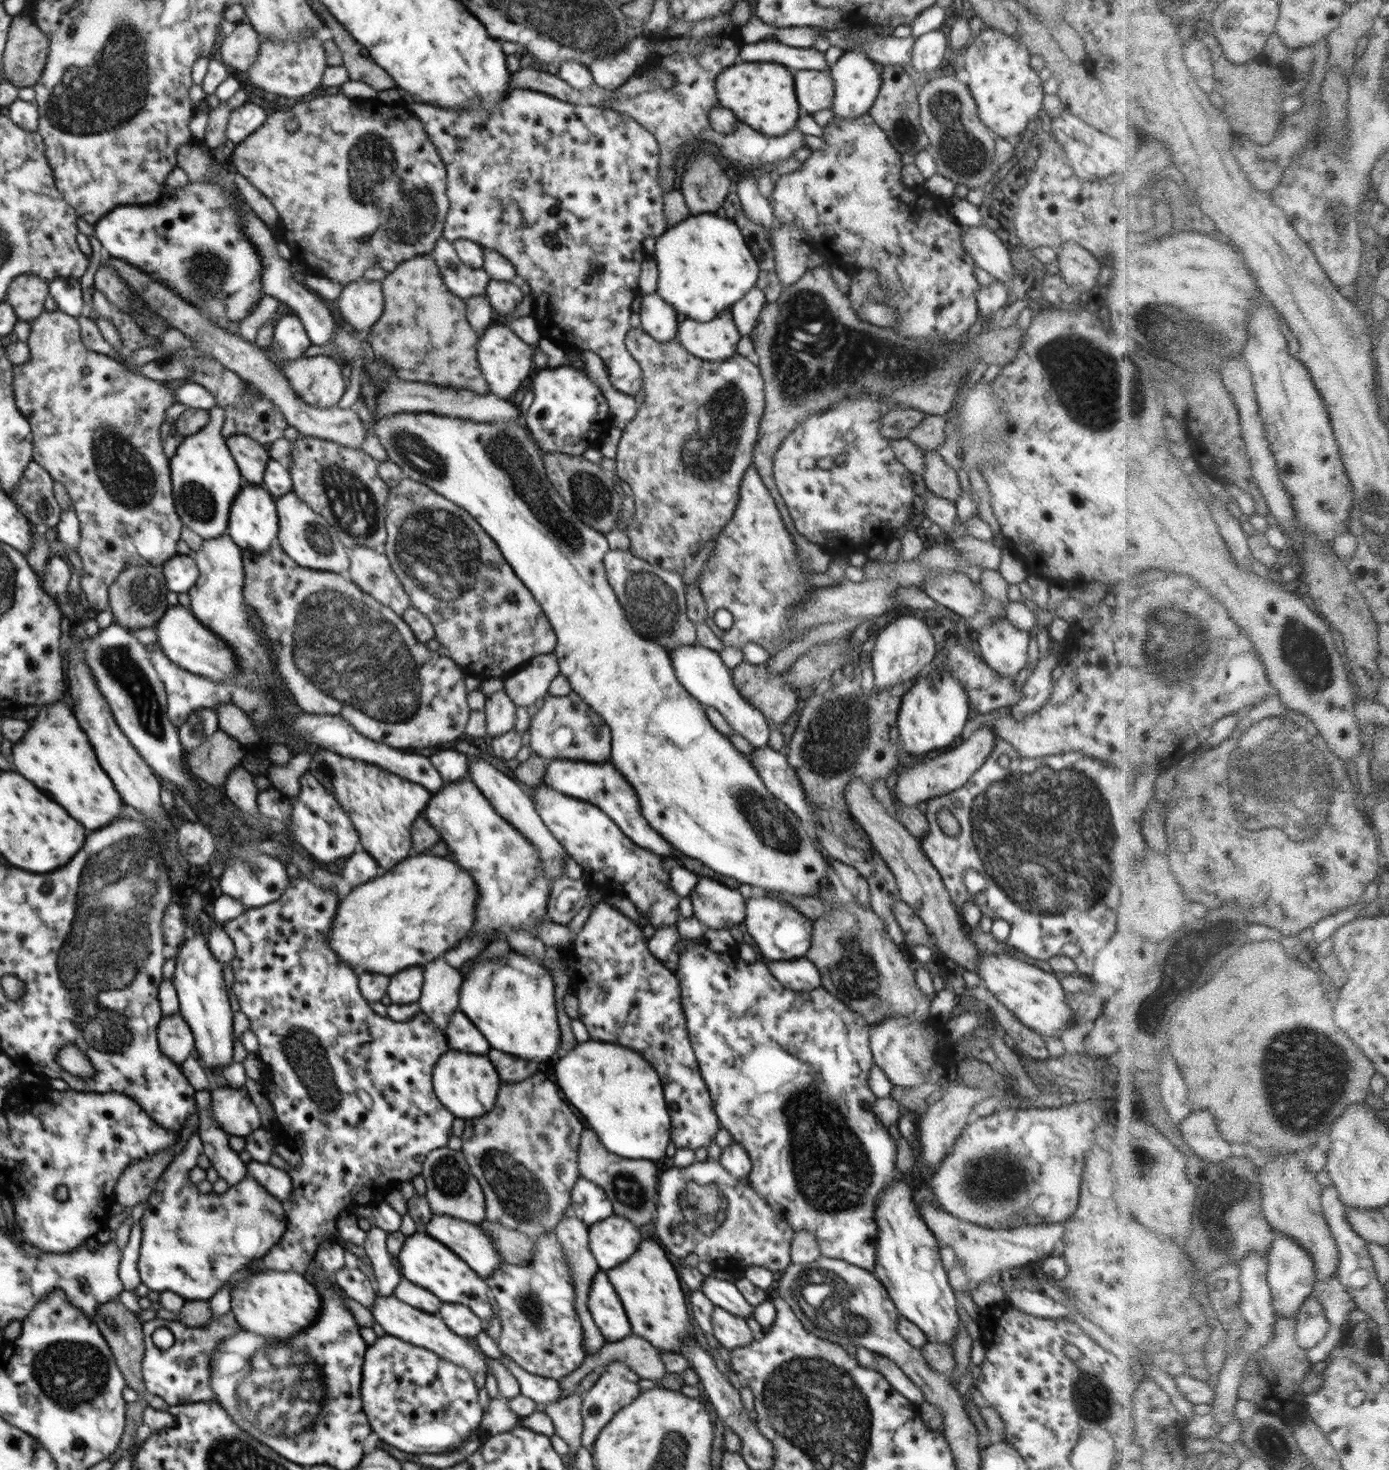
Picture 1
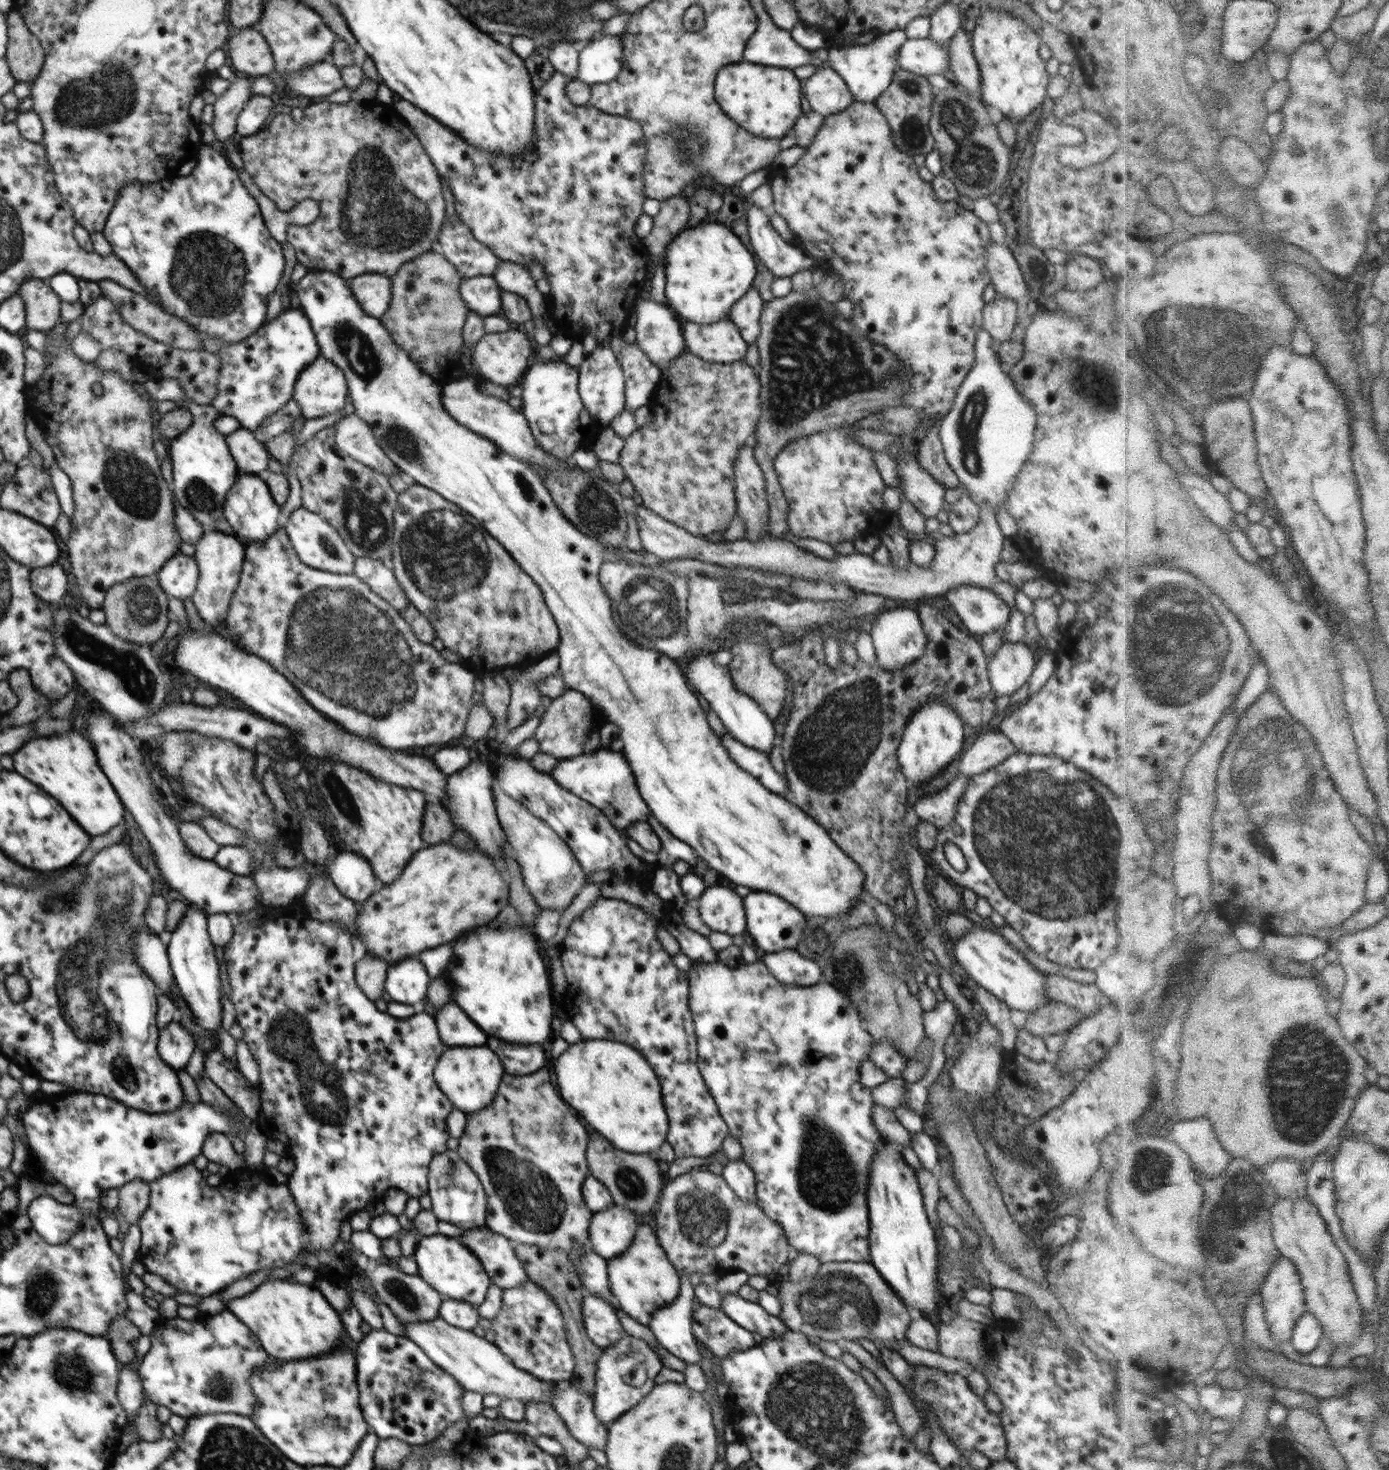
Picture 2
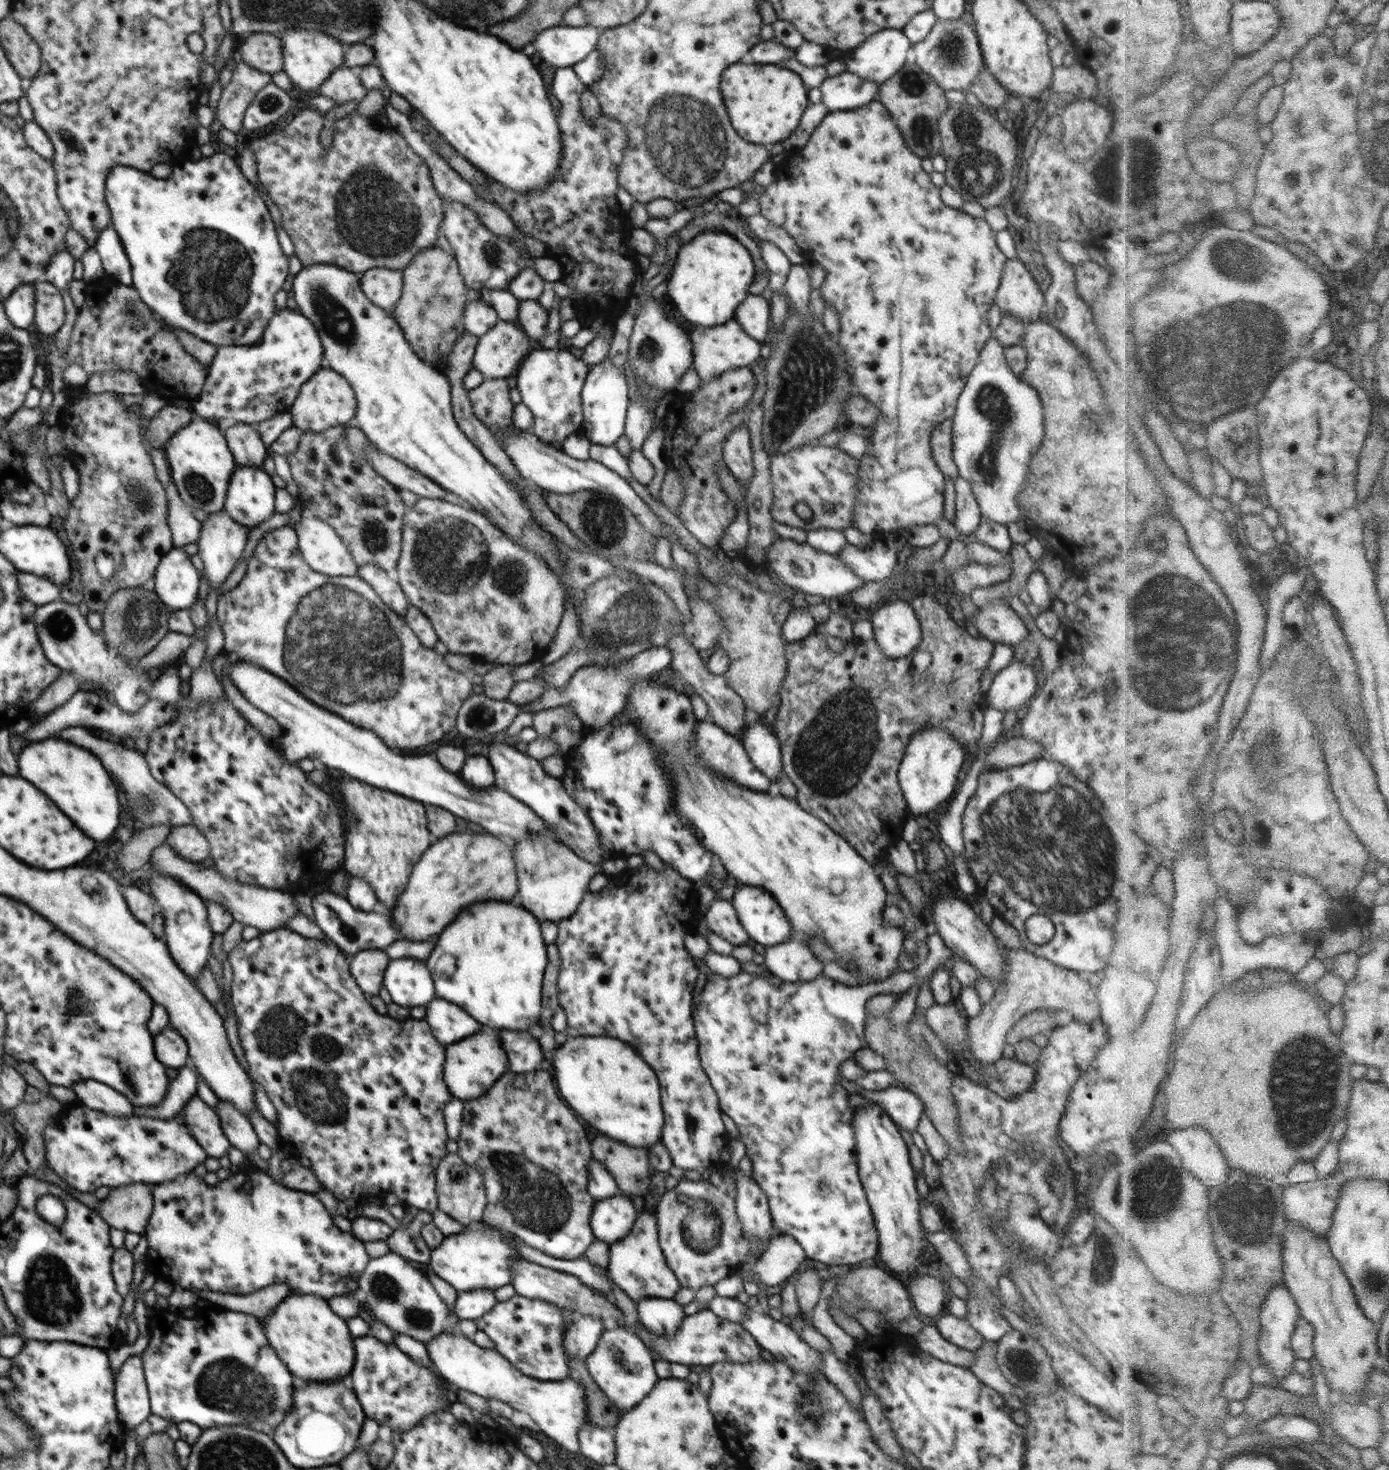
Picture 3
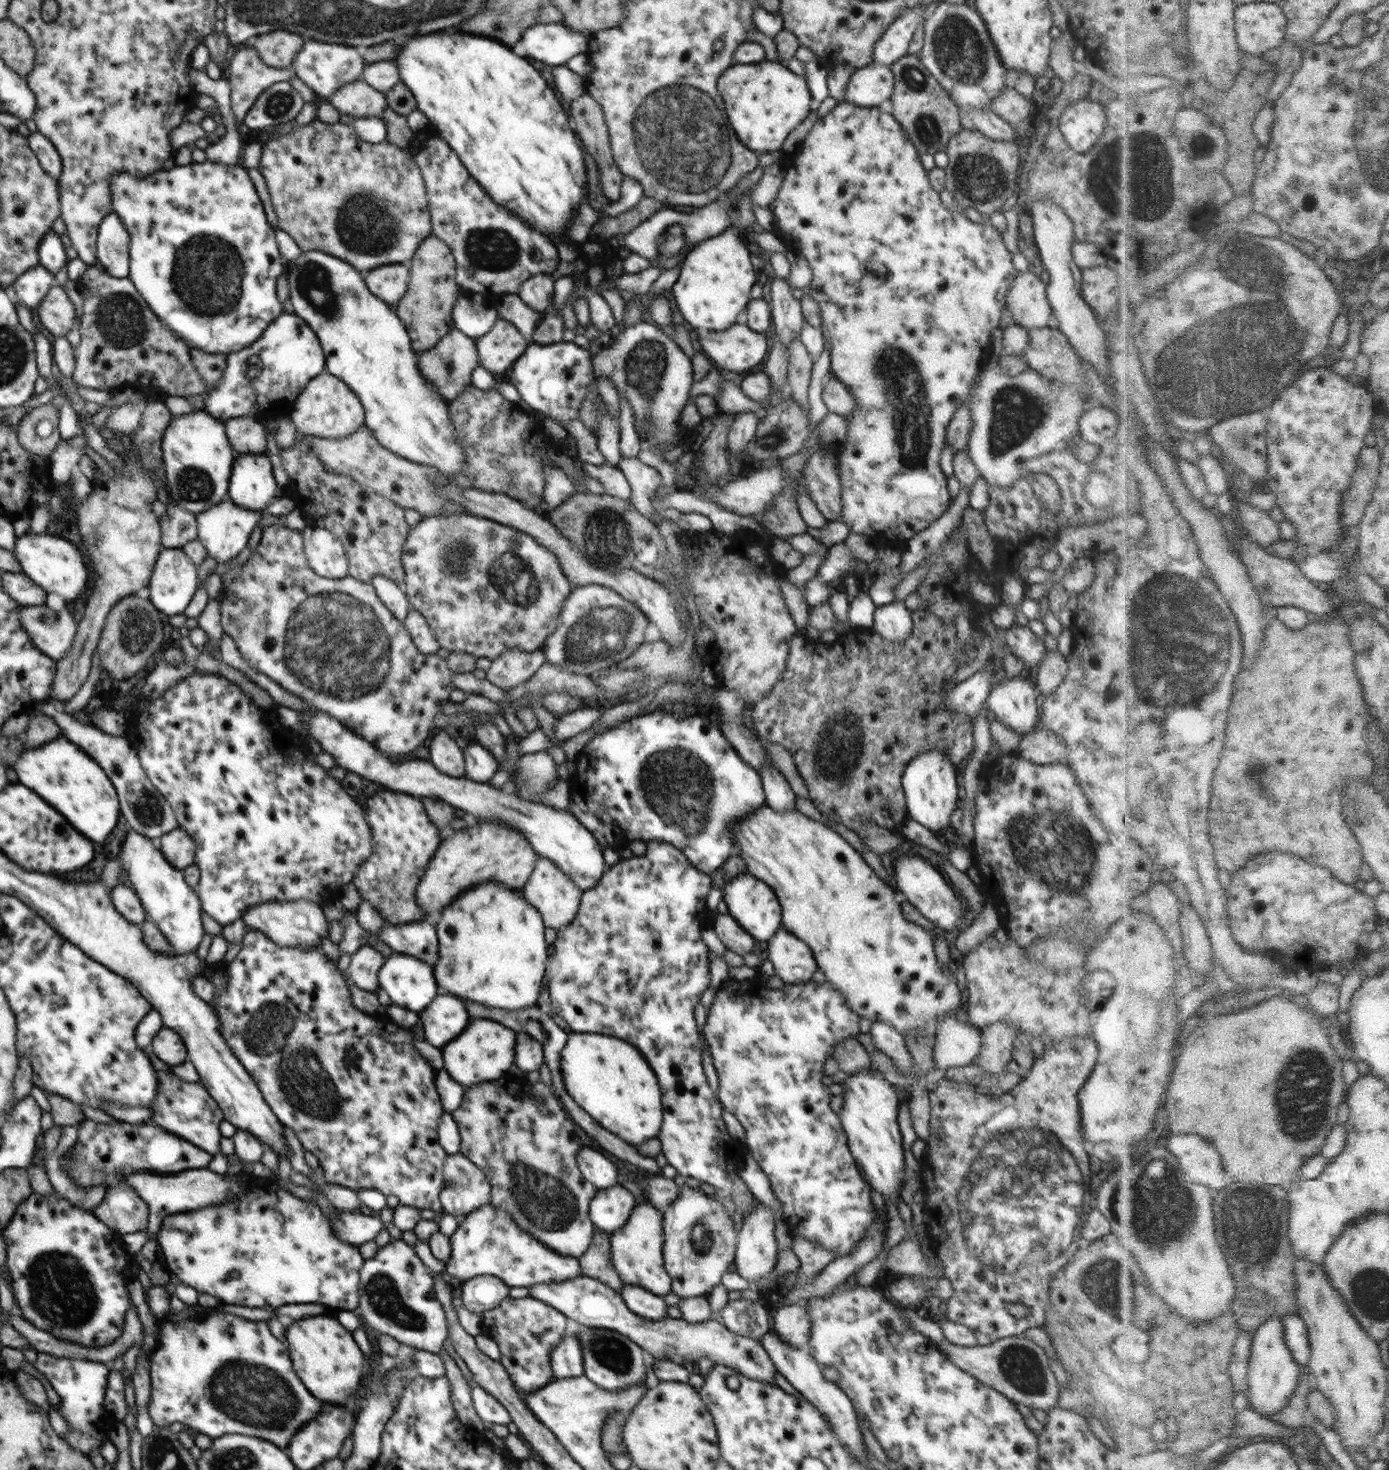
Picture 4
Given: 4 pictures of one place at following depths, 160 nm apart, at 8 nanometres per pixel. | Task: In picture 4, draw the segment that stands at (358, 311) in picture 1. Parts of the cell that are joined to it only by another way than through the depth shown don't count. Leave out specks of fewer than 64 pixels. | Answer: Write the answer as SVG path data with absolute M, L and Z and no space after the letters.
M410 264L382 265L365 272L364 280L372 294L394 306L406 294L410 269Z

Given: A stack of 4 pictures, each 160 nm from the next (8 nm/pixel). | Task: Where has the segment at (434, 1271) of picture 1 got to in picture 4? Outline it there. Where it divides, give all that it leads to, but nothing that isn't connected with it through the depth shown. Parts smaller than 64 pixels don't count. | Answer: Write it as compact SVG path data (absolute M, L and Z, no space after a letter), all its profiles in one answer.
M492 1203L460 1218L450 1244L451 1253L445 1262L445 1271L462 1284L472 1278L492 1276L508 1287L530 1288L536 1284L564 1282L582 1276L580 1261L576 1257L562 1256L548 1248L522 1230L509 1212L497 1209Z

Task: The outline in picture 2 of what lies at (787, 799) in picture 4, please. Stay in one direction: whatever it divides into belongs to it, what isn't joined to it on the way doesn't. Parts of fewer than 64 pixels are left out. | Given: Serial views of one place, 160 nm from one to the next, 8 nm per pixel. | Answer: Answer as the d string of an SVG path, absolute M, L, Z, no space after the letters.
M712 654L698 655L688 663L684 676L686 680L692 680L696 684L696 690L708 701L710 708L718 715L728 733L744 746L769 754L776 740L774 723L754 699L734 686L727 666L718 666L713 661Z

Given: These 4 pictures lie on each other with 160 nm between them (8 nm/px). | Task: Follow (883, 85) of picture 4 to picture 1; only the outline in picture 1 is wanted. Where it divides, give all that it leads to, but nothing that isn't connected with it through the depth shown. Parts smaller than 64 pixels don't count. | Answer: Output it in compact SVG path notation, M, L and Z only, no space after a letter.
M798 70L794 76L796 94L800 107L809 114L830 109L835 95L835 84L831 71Z

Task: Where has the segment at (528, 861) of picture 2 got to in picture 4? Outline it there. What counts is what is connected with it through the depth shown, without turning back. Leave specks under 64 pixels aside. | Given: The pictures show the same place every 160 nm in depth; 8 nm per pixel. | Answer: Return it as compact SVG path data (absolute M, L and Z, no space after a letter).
M538 856L536 867L522 887L521 893L534 908L538 909L543 924L558 931L568 927L574 921L582 900L583 890L578 888L567 874L562 873L562 870L553 861Z

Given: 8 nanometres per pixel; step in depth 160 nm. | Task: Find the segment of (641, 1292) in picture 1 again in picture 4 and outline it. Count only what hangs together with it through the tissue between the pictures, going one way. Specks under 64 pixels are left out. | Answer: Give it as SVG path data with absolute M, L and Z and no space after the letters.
M636 1203L626 1224L611 1234L611 1259L623 1284L640 1286L652 1294L665 1296L672 1292L672 1280L663 1259L663 1213L649 1203Z

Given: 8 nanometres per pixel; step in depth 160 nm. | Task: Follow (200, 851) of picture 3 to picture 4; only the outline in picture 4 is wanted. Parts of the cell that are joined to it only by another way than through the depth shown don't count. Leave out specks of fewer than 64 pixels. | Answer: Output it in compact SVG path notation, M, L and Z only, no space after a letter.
M172 830L158 839L158 849L174 869L183 871L196 864L196 843L184 830Z

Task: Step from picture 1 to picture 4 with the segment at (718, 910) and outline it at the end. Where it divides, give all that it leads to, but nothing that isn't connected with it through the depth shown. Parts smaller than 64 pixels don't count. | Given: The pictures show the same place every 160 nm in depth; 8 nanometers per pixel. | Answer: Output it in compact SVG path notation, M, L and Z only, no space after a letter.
M716 913L716 919L710 920L710 923L727 950L740 956L752 952L756 940L747 934L729 913Z

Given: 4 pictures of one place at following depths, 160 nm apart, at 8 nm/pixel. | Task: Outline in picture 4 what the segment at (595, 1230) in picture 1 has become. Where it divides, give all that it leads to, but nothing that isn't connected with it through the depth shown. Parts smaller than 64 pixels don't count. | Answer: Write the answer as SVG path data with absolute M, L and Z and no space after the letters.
M618 1183L605 1189L597 1189L589 1204L589 1217L596 1230L612 1234L626 1224L635 1205L634 1195Z

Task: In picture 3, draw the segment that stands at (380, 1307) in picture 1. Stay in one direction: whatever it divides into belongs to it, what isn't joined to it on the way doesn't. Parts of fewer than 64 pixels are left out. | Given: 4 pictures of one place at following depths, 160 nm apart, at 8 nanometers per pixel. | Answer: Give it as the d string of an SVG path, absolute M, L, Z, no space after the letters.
M458 1330L453 1334L444 1332L437 1335L436 1339L428 1341L425 1346L435 1364L435 1370L450 1384L487 1400L506 1402L512 1409L530 1415L544 1435L552 1438L564 1450L571 1453L580 1450L578 1433L581 1424L587 1420L587 1396L584 1387L577 1380L570 1376L559 1381L532 1378L512 1366L512 1363L495 1349L486 1350L476 1346L472 1338Z

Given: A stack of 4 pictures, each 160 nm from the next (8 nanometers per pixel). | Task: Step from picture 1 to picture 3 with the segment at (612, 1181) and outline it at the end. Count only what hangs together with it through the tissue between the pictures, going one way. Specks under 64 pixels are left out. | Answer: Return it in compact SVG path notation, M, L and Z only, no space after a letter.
M596 1136L591 1145L596 1160L604 1164L623 1195L642 1195L651 1187L652 1151L644 1147L631 1147L613 1138Z

